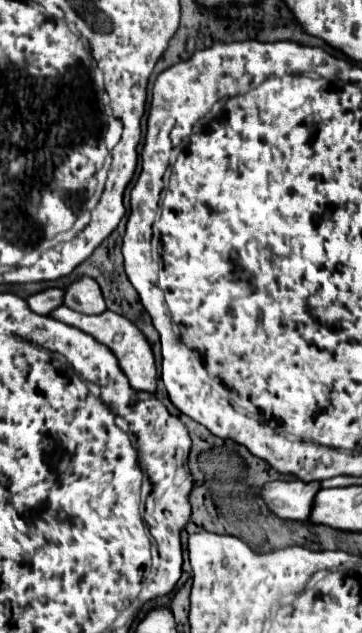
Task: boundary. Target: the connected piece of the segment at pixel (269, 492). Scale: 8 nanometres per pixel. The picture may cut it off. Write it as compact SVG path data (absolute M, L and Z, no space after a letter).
M290 480L290 482L266 482L258 496L264 500L266 508L282 518L282 520L308 520L312 500L320 490L320 482L302 482L302 480Z

